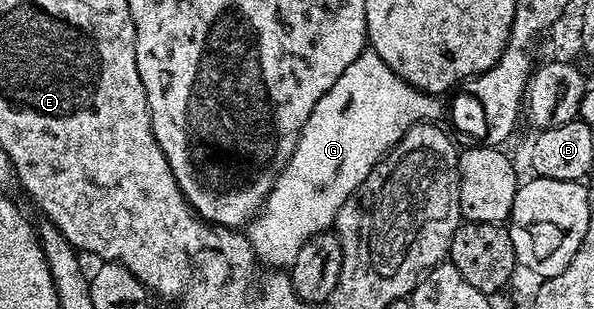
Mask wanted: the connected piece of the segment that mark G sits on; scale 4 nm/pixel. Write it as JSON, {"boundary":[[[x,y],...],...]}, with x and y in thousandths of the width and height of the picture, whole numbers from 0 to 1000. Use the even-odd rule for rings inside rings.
{"boundary":[[[616,155],[614,168],[564,256],[557,294],[530,333],[517,398],[500,453],[490,515],[466,570],[453,638],[439,667],[438,689],[428,699],[416,731],[416,764],[429,812],[433,841],[441,861],[460,877],[480,877],[497,851],[497,825],[520,783],[532,754],[544,754],[562,738],[567,689],[584,657],[584,644],[628,560],[630,540],[648,511],[648,502],[667,482],[677,440],[692,424],[692,411],[727,395],[731,304],[715,301],[697,275],[687,275],[630,159]]]}

